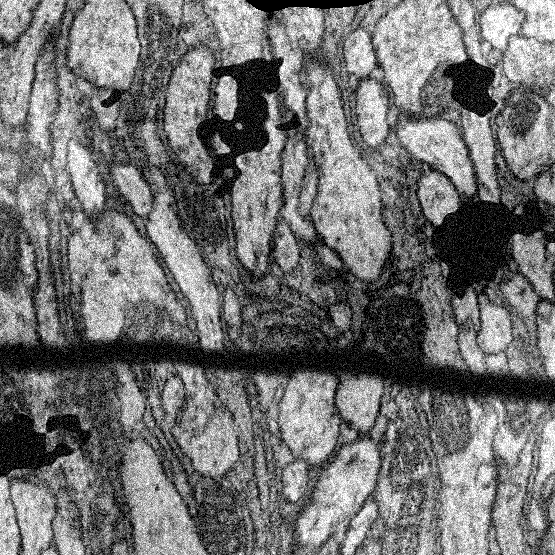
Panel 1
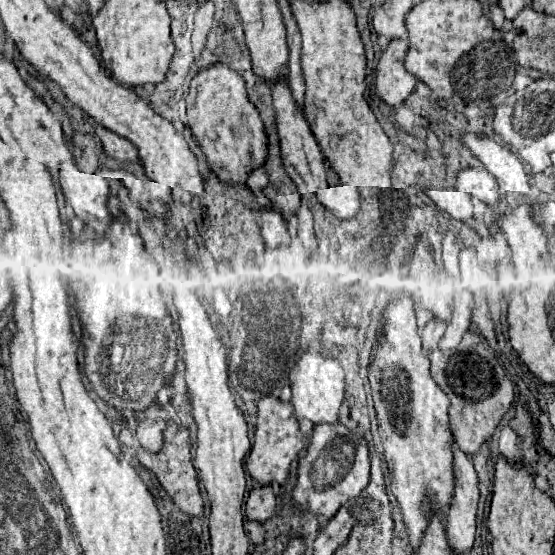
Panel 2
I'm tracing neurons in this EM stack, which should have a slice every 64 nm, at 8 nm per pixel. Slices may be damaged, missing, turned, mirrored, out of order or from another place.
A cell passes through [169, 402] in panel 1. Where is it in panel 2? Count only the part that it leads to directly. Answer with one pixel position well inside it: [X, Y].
[149, 434]

